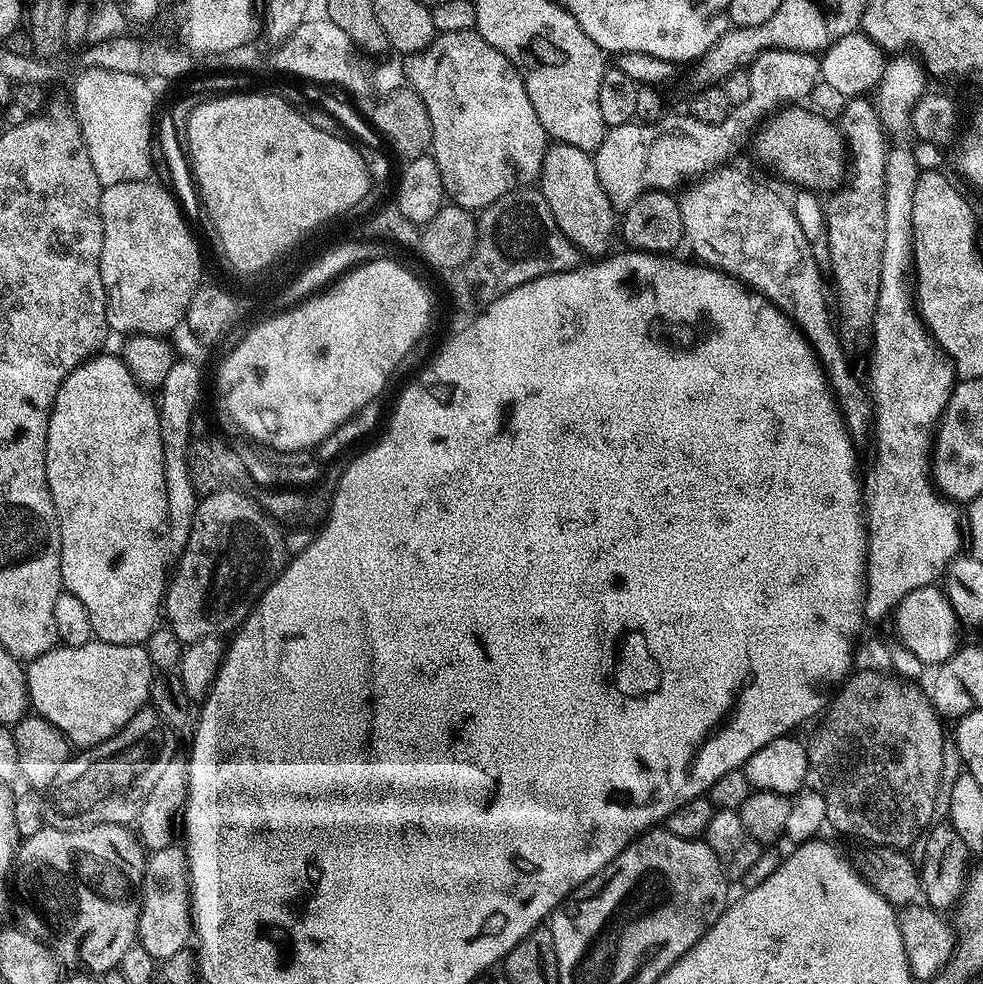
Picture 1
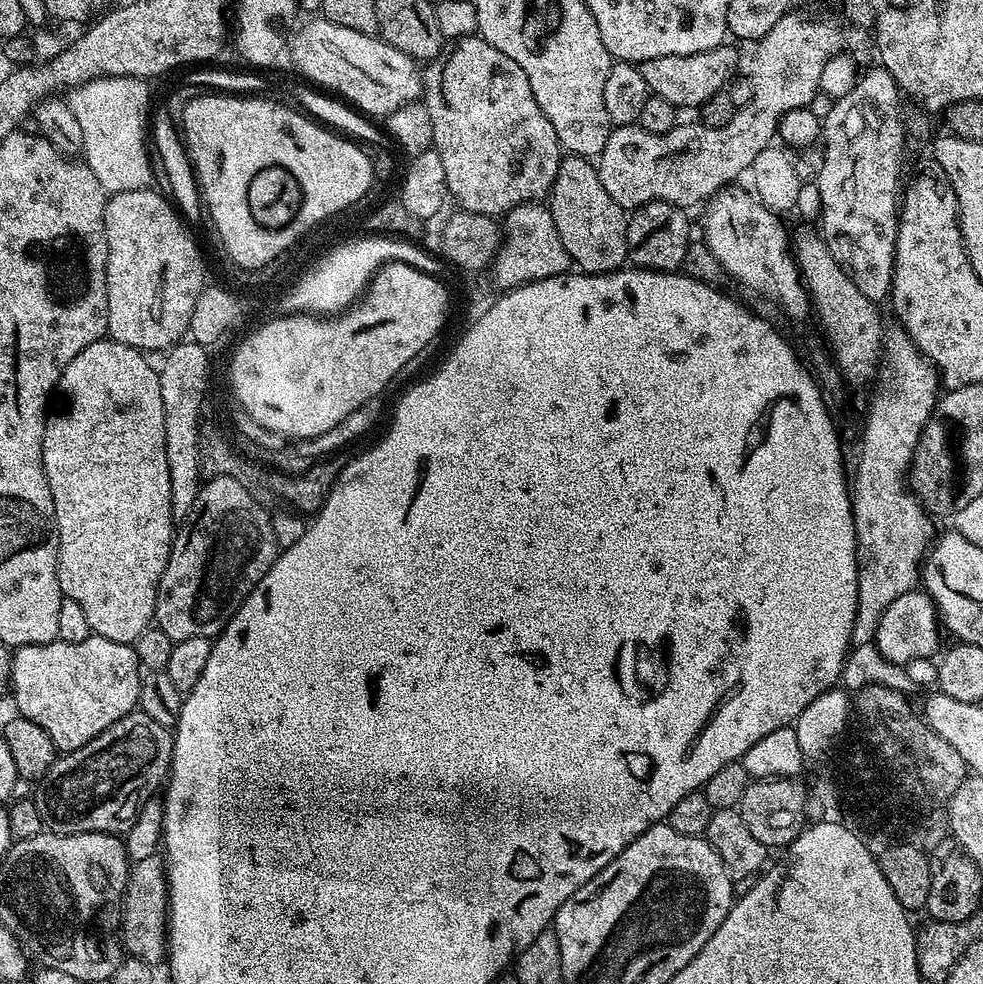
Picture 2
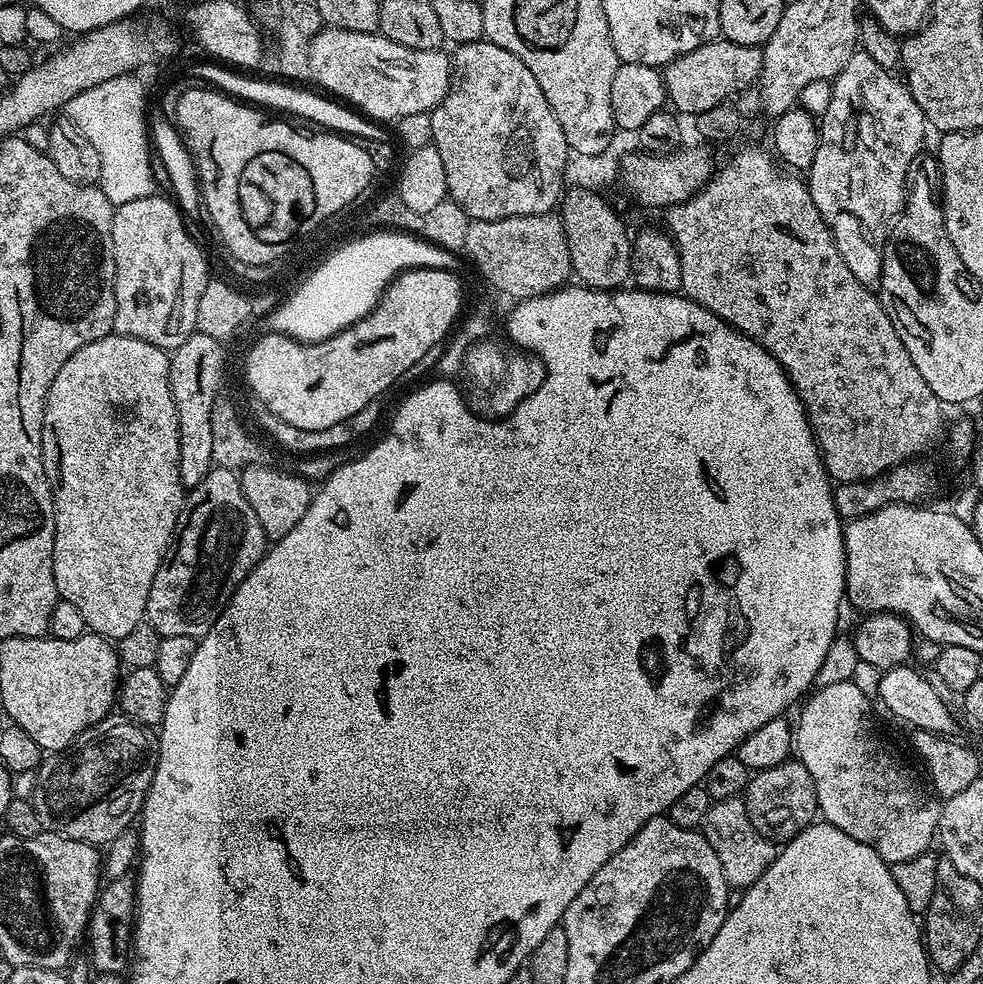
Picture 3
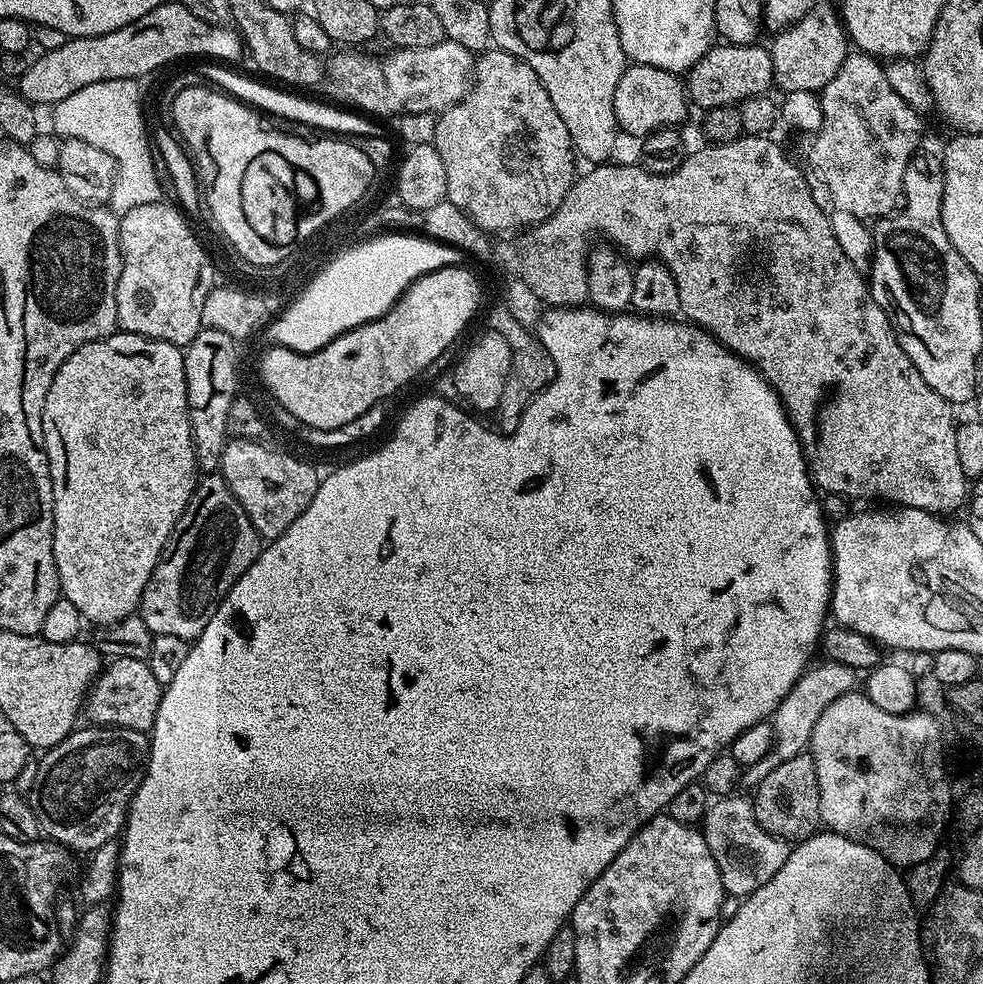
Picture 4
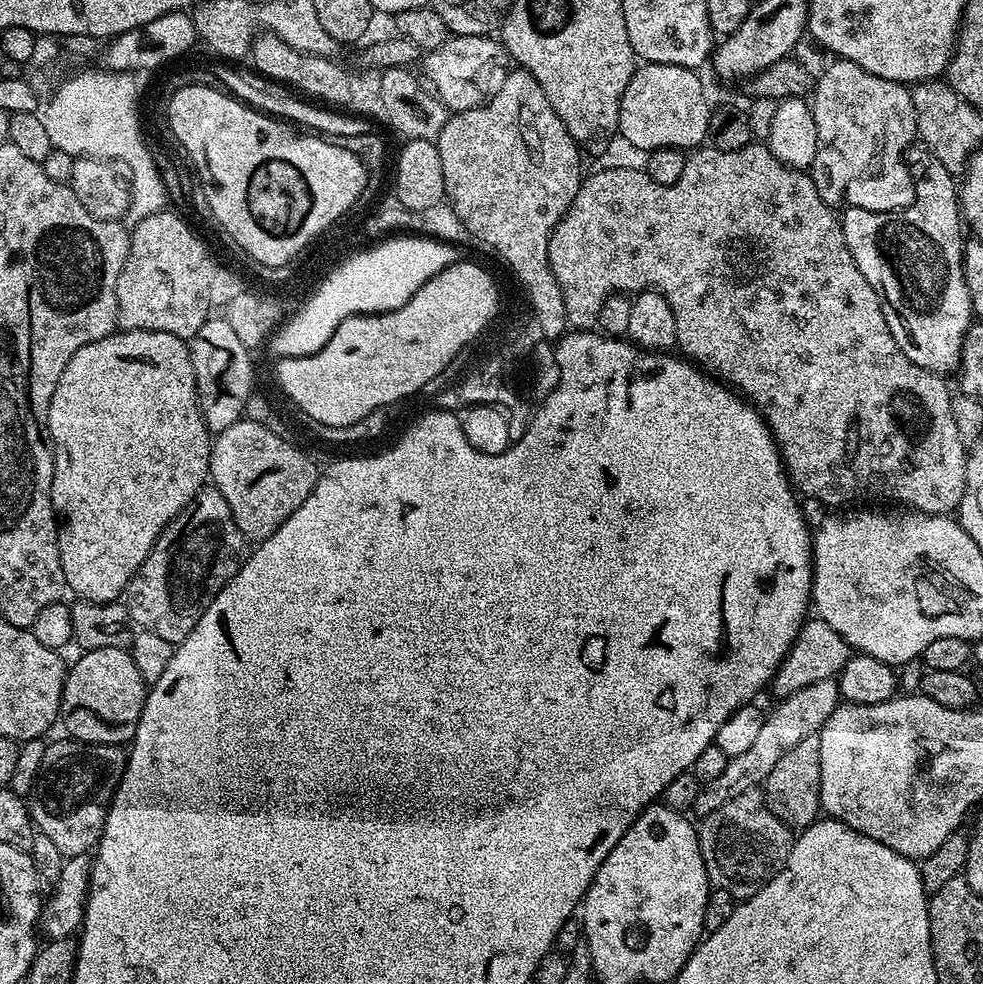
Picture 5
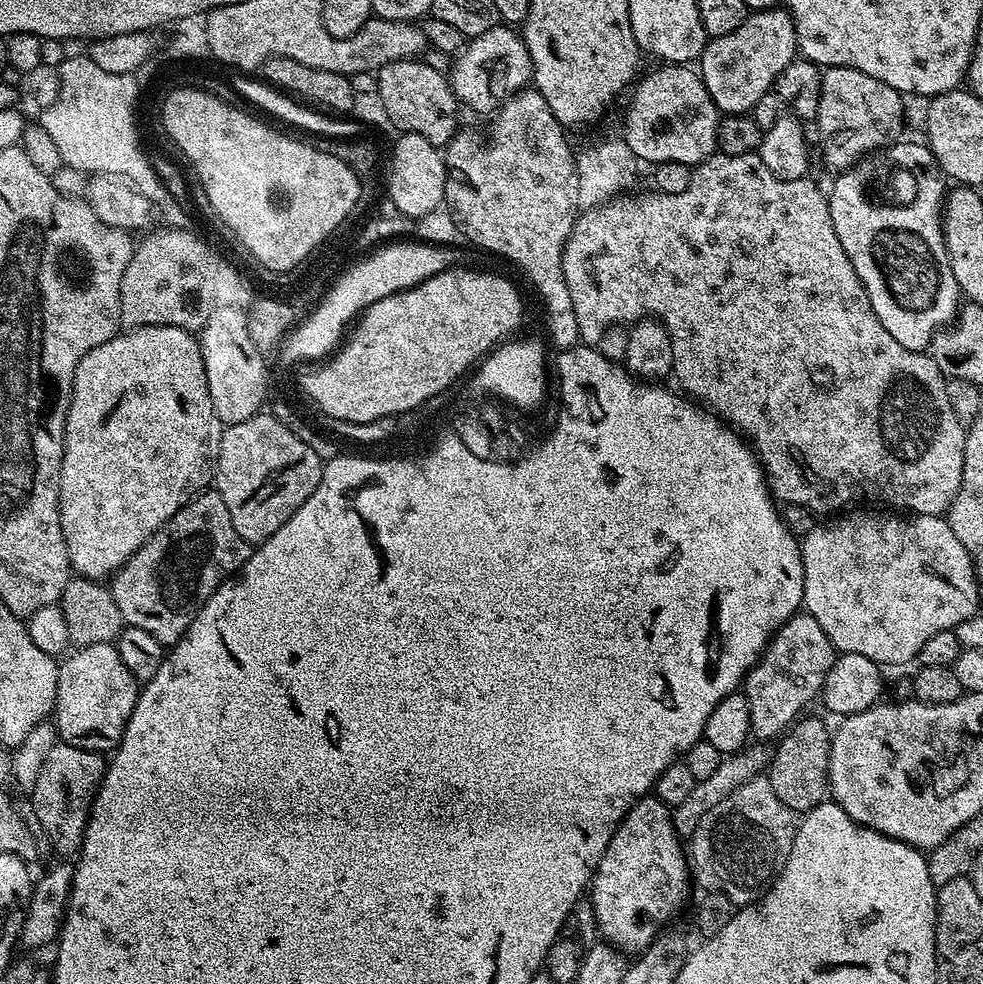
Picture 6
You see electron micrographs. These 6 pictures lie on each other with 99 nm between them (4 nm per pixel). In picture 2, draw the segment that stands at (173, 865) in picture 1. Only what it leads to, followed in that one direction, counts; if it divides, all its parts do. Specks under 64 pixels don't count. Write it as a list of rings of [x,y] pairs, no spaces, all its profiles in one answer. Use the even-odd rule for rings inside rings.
[[[159,855],[135,861],[128,869],[124,899],[118,912],[118,928],[121,933],[124,931],[122,947],[129,957],[142,959],[151,966],[165,959],[168,913],[168,873],[165,861]]]

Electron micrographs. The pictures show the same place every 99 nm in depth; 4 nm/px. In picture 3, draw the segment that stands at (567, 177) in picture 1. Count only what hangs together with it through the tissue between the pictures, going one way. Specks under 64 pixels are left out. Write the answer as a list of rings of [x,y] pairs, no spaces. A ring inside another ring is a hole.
[[[569,187],[563,193],[562,203],[558,208],[560,221],[564,223],[566,242],[570,246],[570,258],[572,259],[572,271],[575,279],[583,287],[596,288],[599,292],[611,292],[619,290],[632,279],[632,240],[620,221],[620,216],[599,196],[599,191],[591,187]]]

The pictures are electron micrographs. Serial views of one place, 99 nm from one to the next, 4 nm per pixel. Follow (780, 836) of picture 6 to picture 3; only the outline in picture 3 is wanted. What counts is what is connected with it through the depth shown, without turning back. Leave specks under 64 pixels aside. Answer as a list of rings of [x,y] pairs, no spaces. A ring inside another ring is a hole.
[[[740,796],[729,800],[715,801],[710,810],[706,810],[706,818],[702,825],[706,842],[718,854],[718,862],[722,862],[722,874],[729,888],[748,888],[774,862],[778,848],[773,841],[767,840],[758,830],[754,830],[754,822],[750,822],[750,814],[746,814],[746,806]]]

